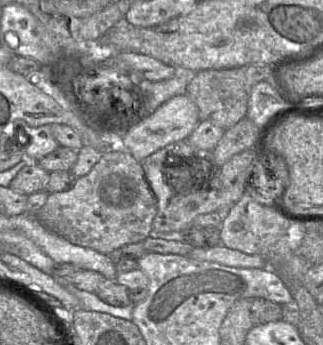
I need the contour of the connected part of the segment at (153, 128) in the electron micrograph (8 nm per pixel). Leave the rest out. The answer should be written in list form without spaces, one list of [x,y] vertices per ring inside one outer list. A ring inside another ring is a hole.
[[[186,94],[174,96],[154,113],[143,117],[138,124],[125,132],[121,138],[121,149],[142,162],[144,158],[167,145],[186,140],[198,123],[199,110],[196,104]]]

